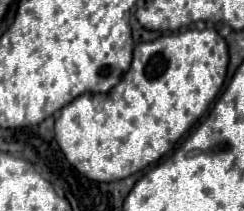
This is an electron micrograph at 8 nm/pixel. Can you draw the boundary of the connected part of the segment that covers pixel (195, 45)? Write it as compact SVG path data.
M189 29L179 35L161 35L155 41L139 43L133 51L131 69L109 93L85 93L65 105L55 121L55 139L65 159L91 181L119 181L167 155L181 137L207 113L218 97L227 73L227 43L215 29Z

